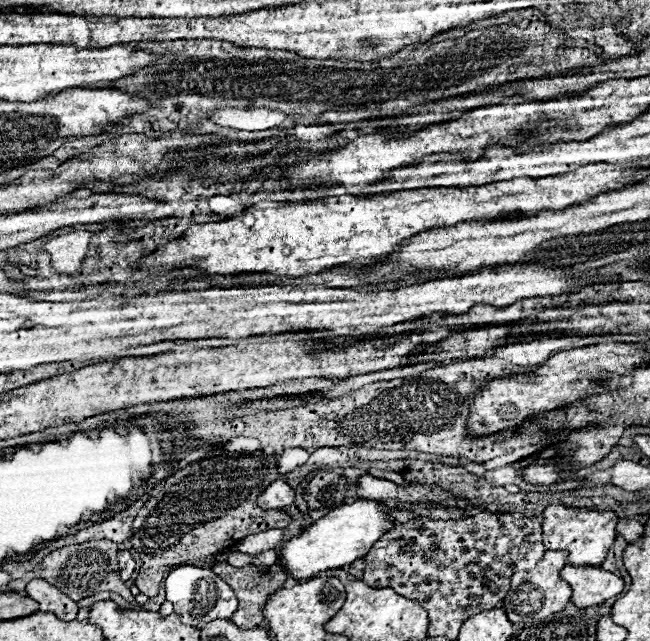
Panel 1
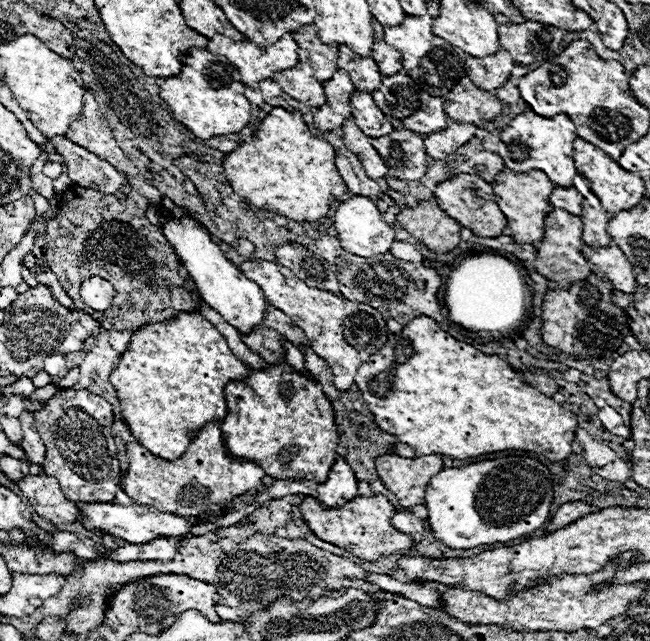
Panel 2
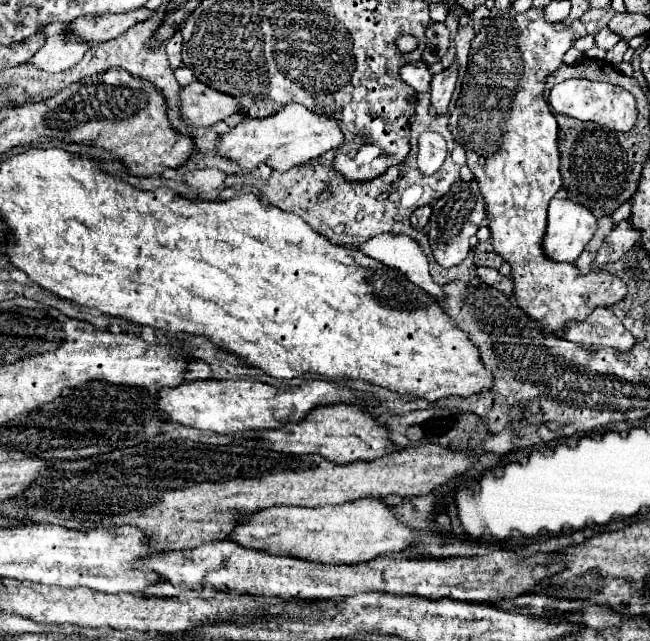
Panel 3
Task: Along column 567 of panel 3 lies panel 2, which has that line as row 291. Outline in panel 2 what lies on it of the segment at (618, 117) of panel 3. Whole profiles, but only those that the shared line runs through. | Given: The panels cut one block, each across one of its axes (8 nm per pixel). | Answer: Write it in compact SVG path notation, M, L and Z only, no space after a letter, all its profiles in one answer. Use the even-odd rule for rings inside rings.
M92 276L82 282L80 296L86 306L90 306L94 310L108 310L112 304L112 298L114 298L114 288L108 280L104 280L100 276Z

